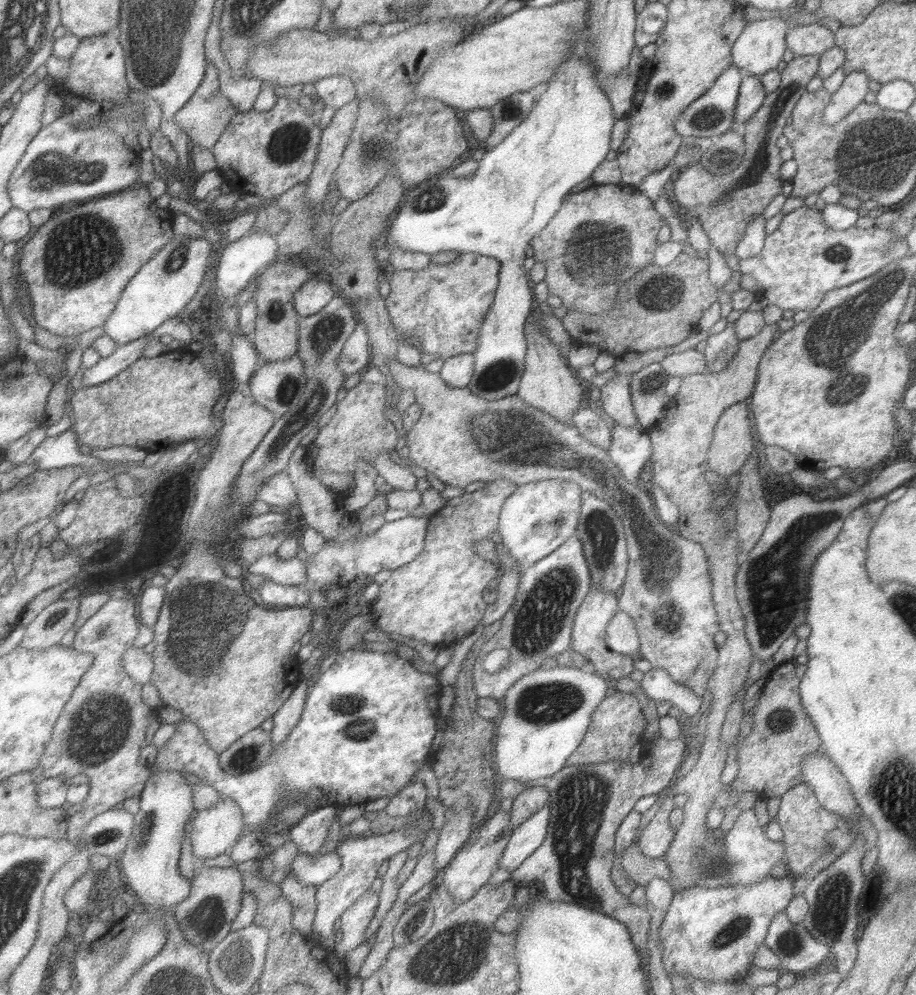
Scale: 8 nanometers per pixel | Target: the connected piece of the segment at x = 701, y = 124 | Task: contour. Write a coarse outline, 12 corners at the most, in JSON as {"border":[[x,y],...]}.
{"border":[[733,64],[677,116],[681,138],[719,138],[735,122]]}

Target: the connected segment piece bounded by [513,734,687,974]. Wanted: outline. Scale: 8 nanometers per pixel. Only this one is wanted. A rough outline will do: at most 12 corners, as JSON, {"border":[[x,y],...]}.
{"border":[[685,734],[637,760],[569,766],[549,834],[515,870],[629,928],[651,974],[653,906],[615,880],[615,834],[677,780]]}

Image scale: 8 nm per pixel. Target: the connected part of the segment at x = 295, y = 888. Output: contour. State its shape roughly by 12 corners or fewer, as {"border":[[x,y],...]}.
{"border":[[293,872],[281,892],[293,906],[293,930],[315,932],[319,886],[303,884]]}

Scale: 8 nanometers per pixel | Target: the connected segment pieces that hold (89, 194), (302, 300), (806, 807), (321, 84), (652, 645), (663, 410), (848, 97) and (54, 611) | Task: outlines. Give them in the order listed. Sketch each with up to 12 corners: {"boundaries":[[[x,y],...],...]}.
{"boundaries":[[[59,118],[13,174],[15,208],[63,210],[139,186],[123,136]],[[309,280],[295,296],[301,318],[335,300],[333,282]],[[813,790],[783,794],[783,864],[811,882],[853,844]],[[351,76],[325,78],[313,88],[317,104],[335,112],[359,96]],[[389,362],[447,486],[573,480],[625,522],[641,658],[695,696],[721,630],[707,554],[607,450],[521,396]],[[659,362],[631,376],[645,430],[667,414],[669,376]],[[855,70],[829,96],[825,126],[843,120],[869,92],[869,78]],[[81,598],[57,600],[25,628],[17,648],[47,650],[75,628]]]}

